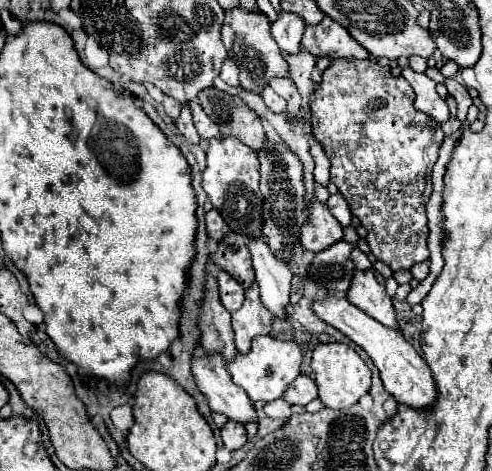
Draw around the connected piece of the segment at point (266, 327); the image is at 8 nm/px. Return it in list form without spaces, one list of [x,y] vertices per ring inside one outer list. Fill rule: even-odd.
[[[258,285],[246,289],[246,299],[238,311],[232,313],[232,329],[236,333],[236,347],[240,353],[248,353],[252,339],[268,335],[272,331],[272,313],[262,305]]]

